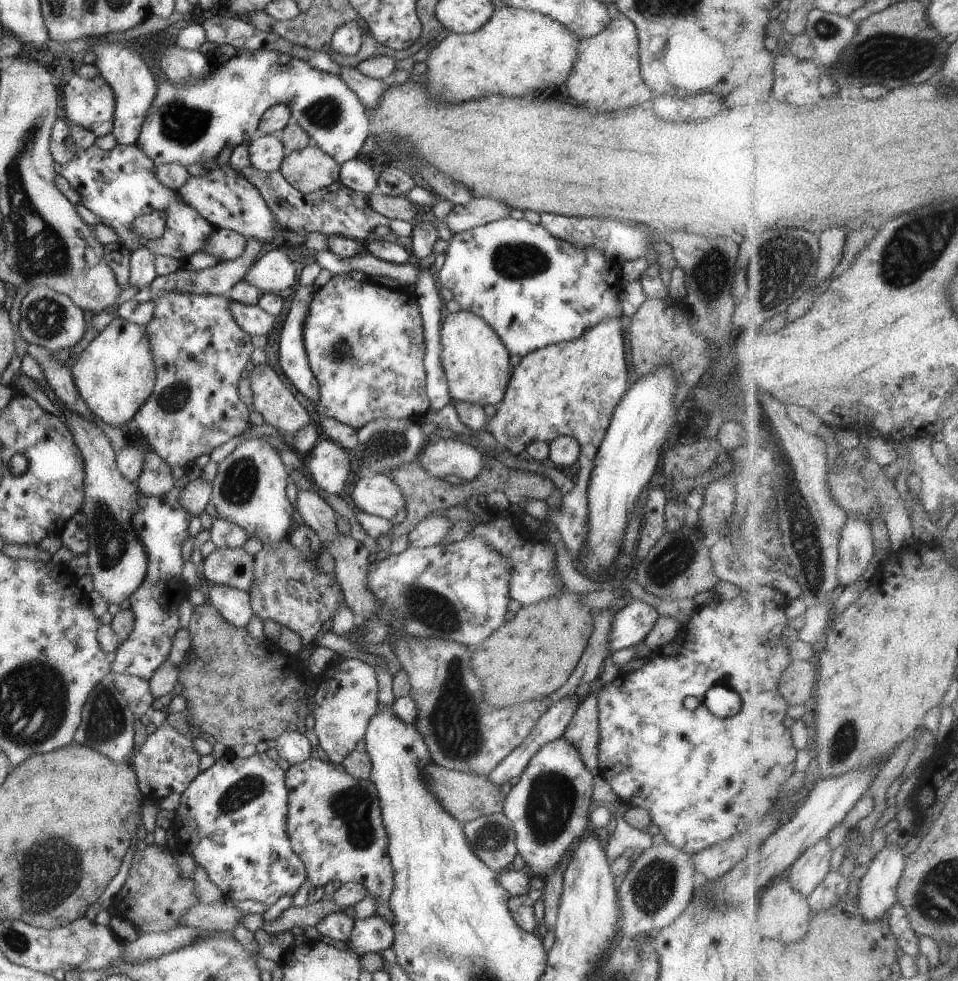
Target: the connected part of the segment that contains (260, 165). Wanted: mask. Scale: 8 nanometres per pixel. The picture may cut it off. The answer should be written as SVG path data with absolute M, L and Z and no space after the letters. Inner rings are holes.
M264 135L252 140L247 146L248 164L263 173L279 170L281 160L285 158L283 146L279 139L272 135Z

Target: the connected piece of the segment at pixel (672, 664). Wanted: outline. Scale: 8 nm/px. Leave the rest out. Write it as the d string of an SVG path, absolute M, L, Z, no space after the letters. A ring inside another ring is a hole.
M764 577L754 583L742 586L732 585L720 597L713 598L709 604L695 608L689 621L681 626L673 640L669 640L667 644L651 651L639 669L628 674L620 674L609 684L599 686L600 689L597 692L597 710L599 710L597 768L599 773L597 776L609 784L618 802L628 807L640 807L647 811L651 824L659 829L659 834L663 835L668 844L679 848L685 854L697 854L697 852L727 840L727 838L738 833L764 830L768 821L774 817L774 810L779 805L778 798L783 786L796 772L795 760L799 751L795 748L791 730L785 728L785 724L783 724L783 720L787 717L789 705L787 705L779 689L779 682L782 680L785 670L793 662L789 642L784 636L784 632L788 628L785 610L787 610L789 603L789 598L781 592L779 584L772 579ZM727 684L731 684L731 688L737 692L741 706L739 712L731 718L716 718L704 706L703 698L710 687ZM687 696L693 696L699 701L697 708L687 710L683 706L683 699Z

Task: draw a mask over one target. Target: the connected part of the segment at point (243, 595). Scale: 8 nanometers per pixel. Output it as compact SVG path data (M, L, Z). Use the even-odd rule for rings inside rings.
M210 585L206 596L197 591L192 592L190 597L196 603L207 602L227 624L235 628L246 628L247 622L254 615L248 592L241 592L237 588Z

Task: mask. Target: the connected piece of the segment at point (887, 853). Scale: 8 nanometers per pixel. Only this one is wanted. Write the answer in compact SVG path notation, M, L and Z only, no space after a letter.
M886 844L868 866L857 897L863 920L881 920L897 904L899 882L908 858L902 849L895 844Z

